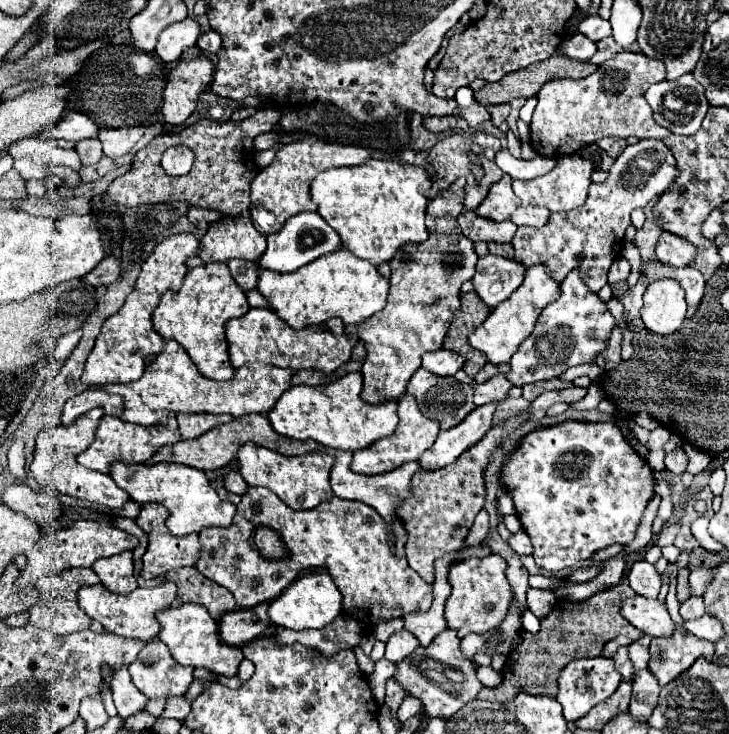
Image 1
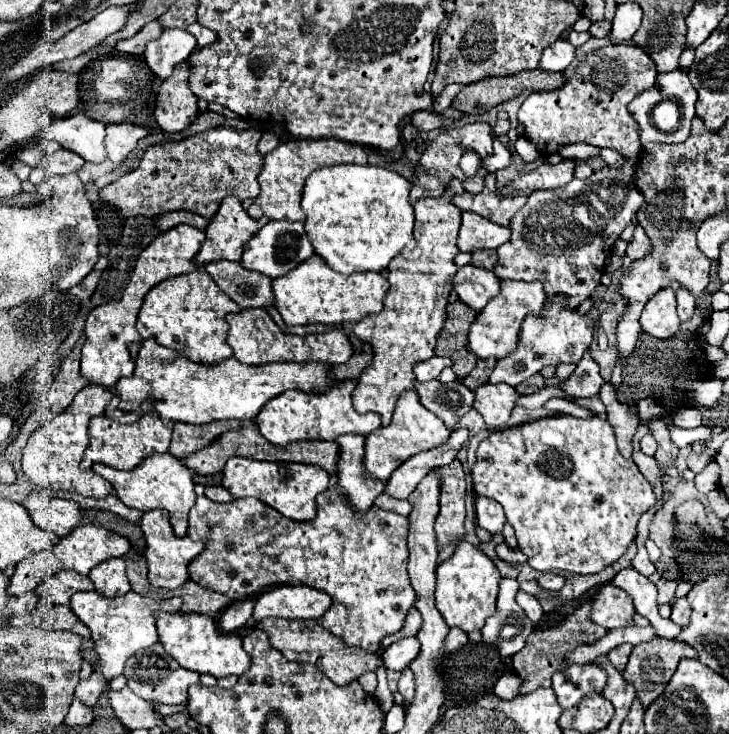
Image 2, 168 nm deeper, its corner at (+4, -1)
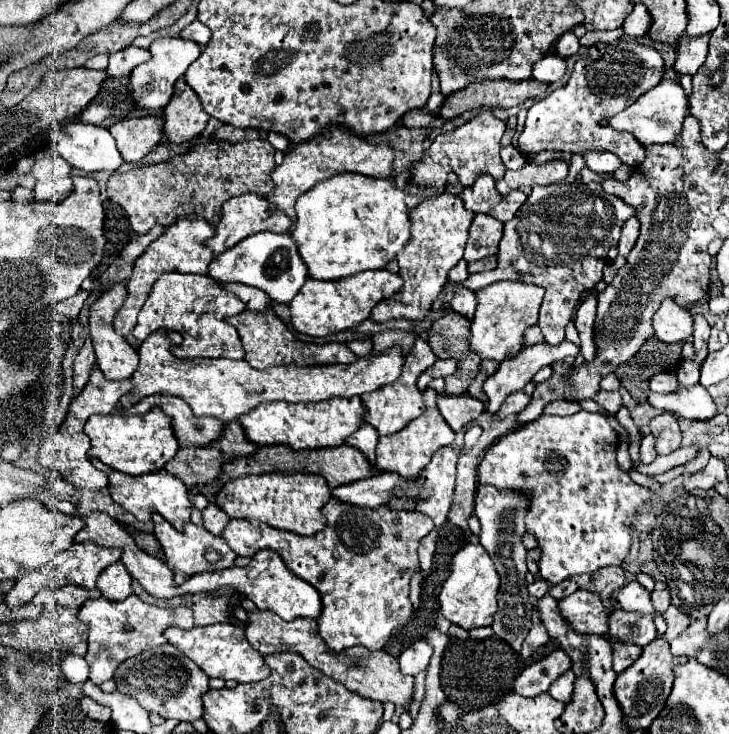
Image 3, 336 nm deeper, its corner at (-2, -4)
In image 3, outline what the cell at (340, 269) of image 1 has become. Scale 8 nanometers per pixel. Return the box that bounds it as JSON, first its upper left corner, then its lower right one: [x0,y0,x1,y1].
[289,269,401,337]

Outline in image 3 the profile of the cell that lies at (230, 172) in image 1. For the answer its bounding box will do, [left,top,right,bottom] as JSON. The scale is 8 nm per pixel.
[107,139,275,233]

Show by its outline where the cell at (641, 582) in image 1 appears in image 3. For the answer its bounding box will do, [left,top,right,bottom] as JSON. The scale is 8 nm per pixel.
[617,581,655,615]

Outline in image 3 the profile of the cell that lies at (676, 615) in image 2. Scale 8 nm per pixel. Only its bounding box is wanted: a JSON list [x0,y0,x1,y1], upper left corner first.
[665,605,691,641]

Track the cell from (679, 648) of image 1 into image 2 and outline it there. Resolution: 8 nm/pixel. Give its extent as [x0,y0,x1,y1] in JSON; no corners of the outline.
[623,638,697,708]

